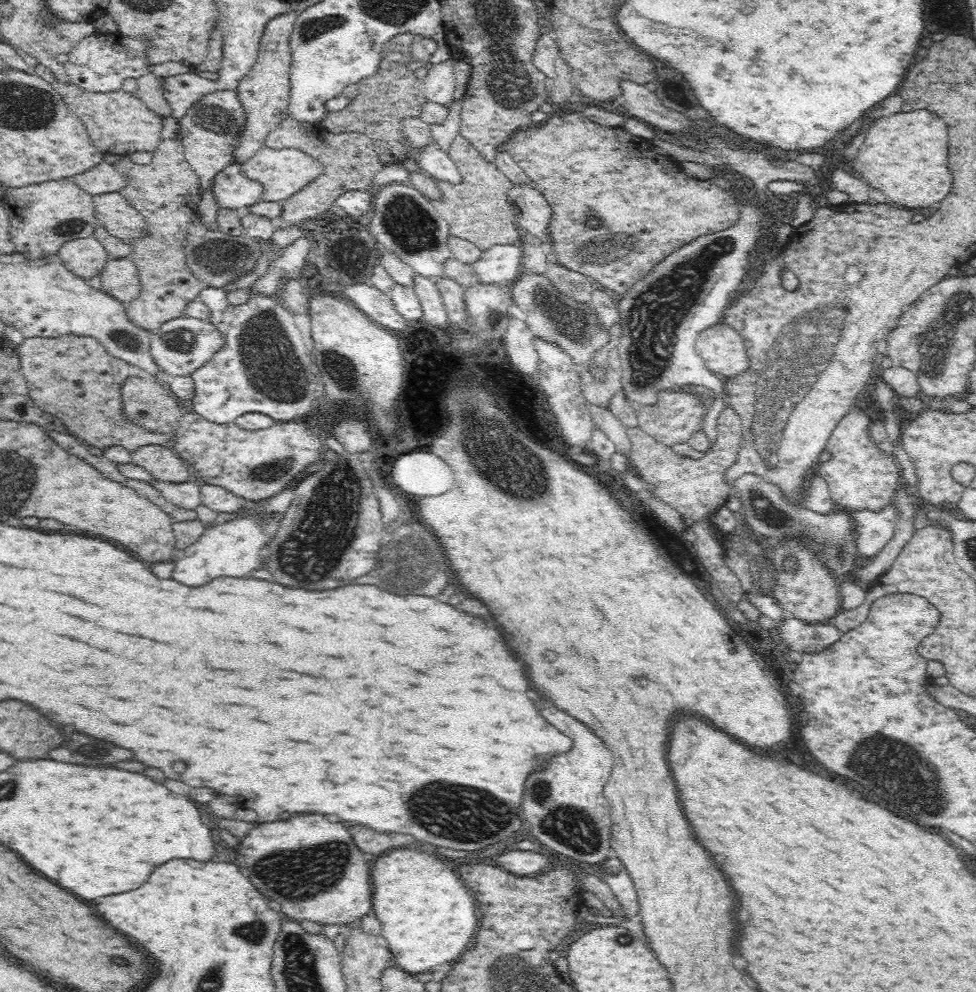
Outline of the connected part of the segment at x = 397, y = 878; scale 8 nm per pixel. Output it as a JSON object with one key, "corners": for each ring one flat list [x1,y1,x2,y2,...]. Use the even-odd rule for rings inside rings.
{"corners":[[390,850,376,858,370,866,372,876,372,908,380,922,380,934,392,952,392,963,406,972,426,972,432,966,458,958,476,930,476,908,458,876,438,858,414,850]]}

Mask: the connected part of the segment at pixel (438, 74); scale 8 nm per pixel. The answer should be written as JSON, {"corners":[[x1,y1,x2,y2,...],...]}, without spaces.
{"corners":[[451,61,433,65,421,80,421,85,427,101,449,106,456,92,456,76]]}

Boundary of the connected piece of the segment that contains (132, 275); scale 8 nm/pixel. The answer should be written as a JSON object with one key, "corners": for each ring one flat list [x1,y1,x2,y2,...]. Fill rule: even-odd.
{"corners":[[128,257,112,259,102,268,101,289,125,304,137,297,141,284,135,264]]}

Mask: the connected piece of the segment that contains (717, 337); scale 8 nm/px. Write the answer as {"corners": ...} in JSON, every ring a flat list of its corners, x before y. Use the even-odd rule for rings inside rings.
{"corners":[[720,321,700,331,693,350,707,369,723,377,744,372,748,362,743,338,730,325]]}

